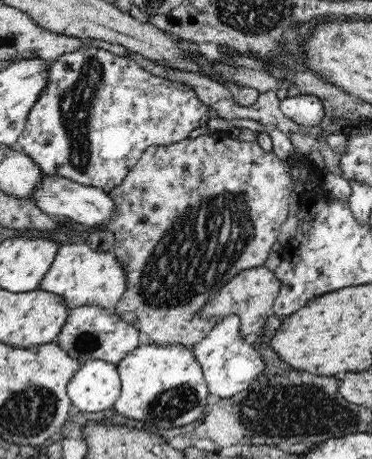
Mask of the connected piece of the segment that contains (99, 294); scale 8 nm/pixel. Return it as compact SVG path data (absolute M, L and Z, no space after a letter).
M87 244L62 245L57 249L50 271L43 275L40 290L63 298L63 304L72 310L84 305L113 309L126 291L125 272L114 253L96 253Z

